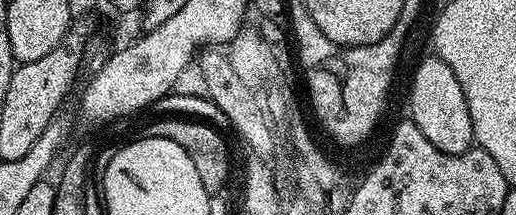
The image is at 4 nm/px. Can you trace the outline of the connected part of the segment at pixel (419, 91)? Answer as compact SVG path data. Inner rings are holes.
M429 56L416 66L412 74L412 91L408 94L408 106L412 109L410 120L420 129L422 136L434 144L443 154L465 154L474 146L474 128L470 124L470 108L458 84L458 76L441 58Z

